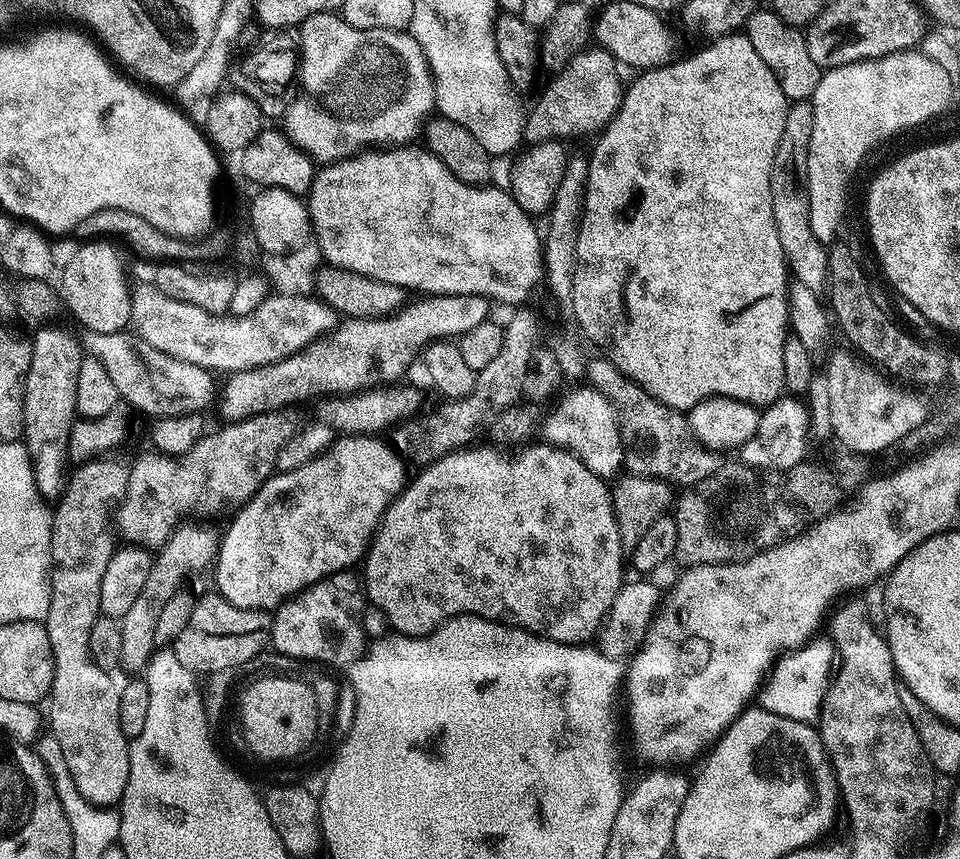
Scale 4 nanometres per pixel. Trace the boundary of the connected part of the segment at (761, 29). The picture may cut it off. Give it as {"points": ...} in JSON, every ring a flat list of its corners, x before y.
{"points":[[771,10,749,11,746,21,746,35,750,38,750,46,758,50,758,58,770,66,774,78,778,78,778,86,782,86,782,94,790,102,797,100,811,101,814,90,818,90,818,82,822,75,821,65,810,58,810,50,804,41,799,27,788,24,783,18]]}

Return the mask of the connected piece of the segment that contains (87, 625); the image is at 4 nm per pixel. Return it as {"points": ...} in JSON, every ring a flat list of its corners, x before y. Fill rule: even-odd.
{"points":[[108,460,104,466,113,470,113,484,106,490,100,488,95,494,90,493,92,485,98,474,97,470,84,464,76,473,67,477,62,495,59,497,60,505,50,516,52,526,52,593,50,594,50,610,47,620,43,621,44,629,48,631,52,653,54,654,54,682,50,693,52,700,52,728,54,739,59,744,64,761,68,767,68,776,76,787,76,792,88,804,97,804,97,809,108,810,111,806,119,805,120,799,130,778,130,758,128,757,129,737,122,734,118,722,118,706,120,705,120,688,112,681,113,673,109,669,98,666,90,654,90,630,100,615,100,590,102,574,114,551,112,544,113,533,105,529,104,496,113,498,123,495,126,488,127,469]]}

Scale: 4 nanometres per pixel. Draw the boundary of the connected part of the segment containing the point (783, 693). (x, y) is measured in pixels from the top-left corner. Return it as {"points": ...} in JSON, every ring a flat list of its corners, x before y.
{"points":[[831,639,815,640,789,651,784,657,781,655,775,661,774,671,766,684,767,707,770,711,779,716,789,716,791,720,803,724,819,721,820,709,824,707,826,689,830,684,830,673,834,668,834,645]]}

